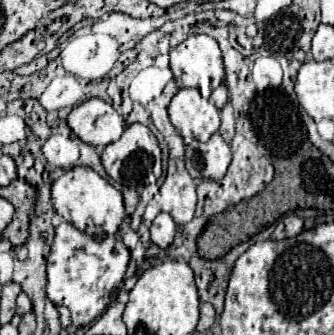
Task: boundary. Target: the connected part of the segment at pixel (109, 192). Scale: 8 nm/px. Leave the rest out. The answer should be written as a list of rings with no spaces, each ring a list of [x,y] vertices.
[[[89,166],[71,168],[51,186],[51,202],[57,214],[87,234],[115,234],[125,218],[123,196]]]

